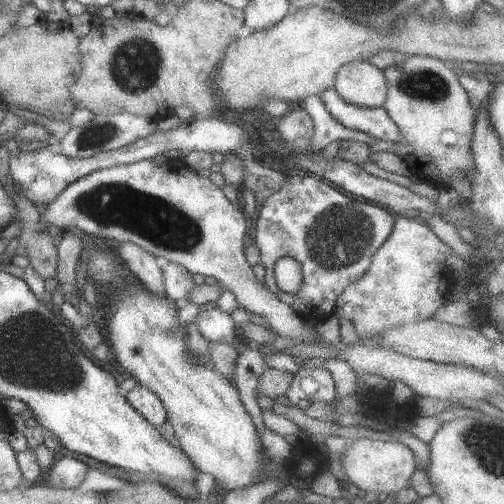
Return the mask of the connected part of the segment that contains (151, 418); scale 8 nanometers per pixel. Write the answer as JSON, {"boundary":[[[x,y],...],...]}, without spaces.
{"boundary":[[[138,384],[132,390],[123,393],[123,395],[130,406],[151,425],[161,428],[166,422],[167,412],[162,400],[152,390],[148,390],[146,386]]]}

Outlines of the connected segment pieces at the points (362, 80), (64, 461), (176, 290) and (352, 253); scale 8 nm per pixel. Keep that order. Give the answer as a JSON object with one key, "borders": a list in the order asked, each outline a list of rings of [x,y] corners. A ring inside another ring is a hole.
{"borders":[[[[354,60],[342,65],[331,88],[340,100],[360,108],[382,106],[388,92],[384,69],[366,60]]],[[[66,457],[54,461],[50,470],[44,475],[44,483],[50,488],[77,488],[91,470],[85,462]]],[[[161,262],[161,270],[166,297],[177,305],[187,303],[192,288],[196,286],[193,274],[182,265],[168,262]]],[[[293,172],[285,175],[282,186],[270,194],[262,203],[258,218],[254,222],[254,240],[252,243],[260,250],[260,258],[265,268],[264,286],[276,294],[303,318],[308,318],[326,302],[326,314],[336,308],[338,296],[353,282],[358,282],[370,266],[374,252],[388,240],[395,223],[388,209],[366,201],[355,200],[349,194],[340,191],[316,175]],[[282,257],[292,257],[302,266],[302,284],[295,293],[282,292],[274,276],[276,262]]]]}

